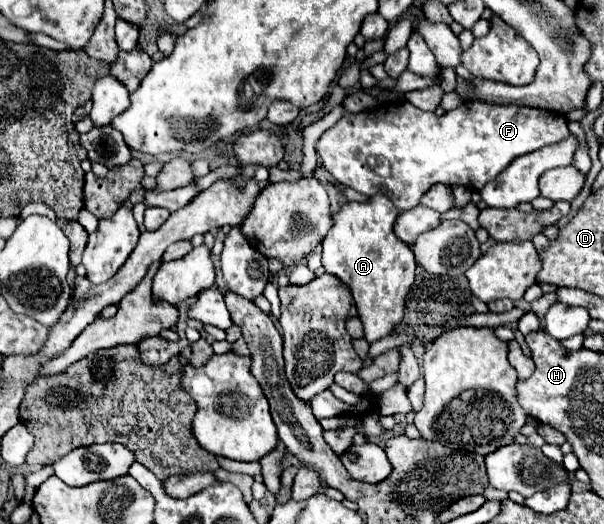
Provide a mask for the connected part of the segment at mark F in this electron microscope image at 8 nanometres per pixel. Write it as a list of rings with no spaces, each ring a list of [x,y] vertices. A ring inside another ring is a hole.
[[[411,102],[383,104],[371,112],[345,114],[335,126],[327,128],[317,140],[317,154],[323,160],[327,172],[347,188],[353,188],[365,196],[385,194],[393,200],[399,210],[411,210],[419,204],[421,196],[437,182],[447,186],[467,186],[471,190],[481,190],[487,182],[495,180],[511,160],[517,156],[529,154],[543,146],[557,144],[569,138],[567,118],[543,108],[515,106],[515,104],[483,104],[483,102],[465,102],[457,110],[435,116],[433,112],[419,110]]]

